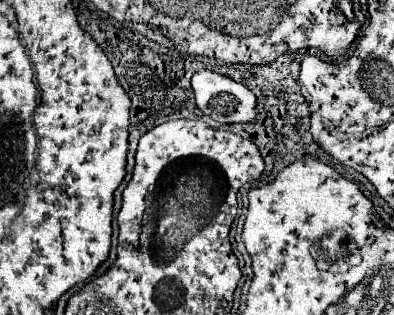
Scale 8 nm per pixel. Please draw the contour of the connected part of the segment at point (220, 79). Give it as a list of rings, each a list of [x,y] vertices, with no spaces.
[[[198,70],[190,82],[196,106],[212,120],[220,124],[242,124],[258,116],[256,96],[242,84],[212,70]]]

